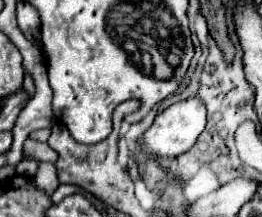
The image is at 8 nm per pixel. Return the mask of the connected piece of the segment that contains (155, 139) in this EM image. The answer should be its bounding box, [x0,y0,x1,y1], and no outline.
[138,98,206,158]

